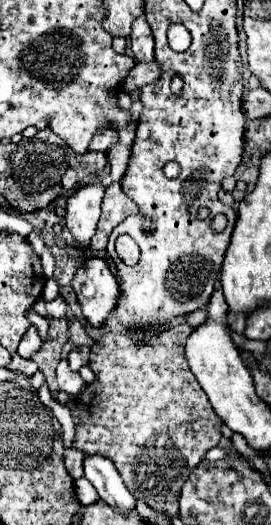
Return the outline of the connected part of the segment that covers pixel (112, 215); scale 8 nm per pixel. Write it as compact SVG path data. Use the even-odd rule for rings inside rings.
M113 182L107 190L105 190L105 198L101 204L101 218L97 224L97 232L89 244L91 252L89 256L105 256L105 246L107 246L107 238L111 234L111 230L123 222L127 216L137 214L137 204L133 204L133 200L129 200L129 196L125 196L125 192L121 190L119 182Z

